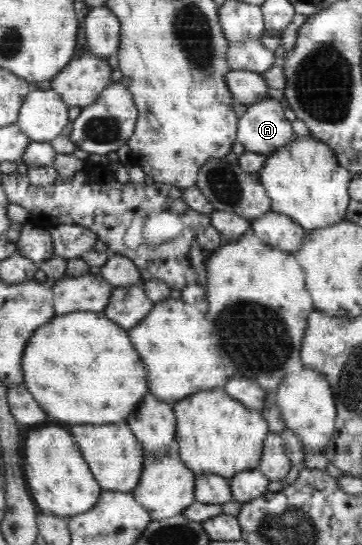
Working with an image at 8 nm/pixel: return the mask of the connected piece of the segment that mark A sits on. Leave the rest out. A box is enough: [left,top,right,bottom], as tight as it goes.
[237,98,297,155]

